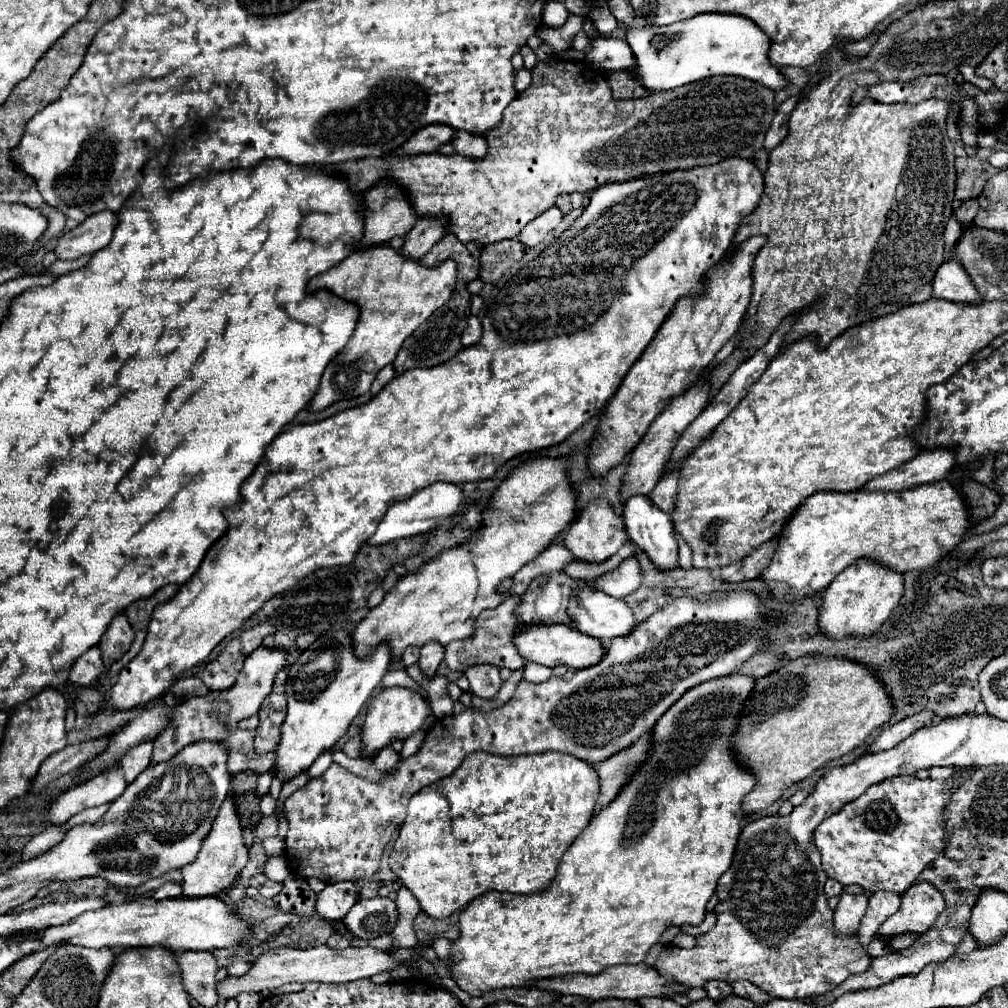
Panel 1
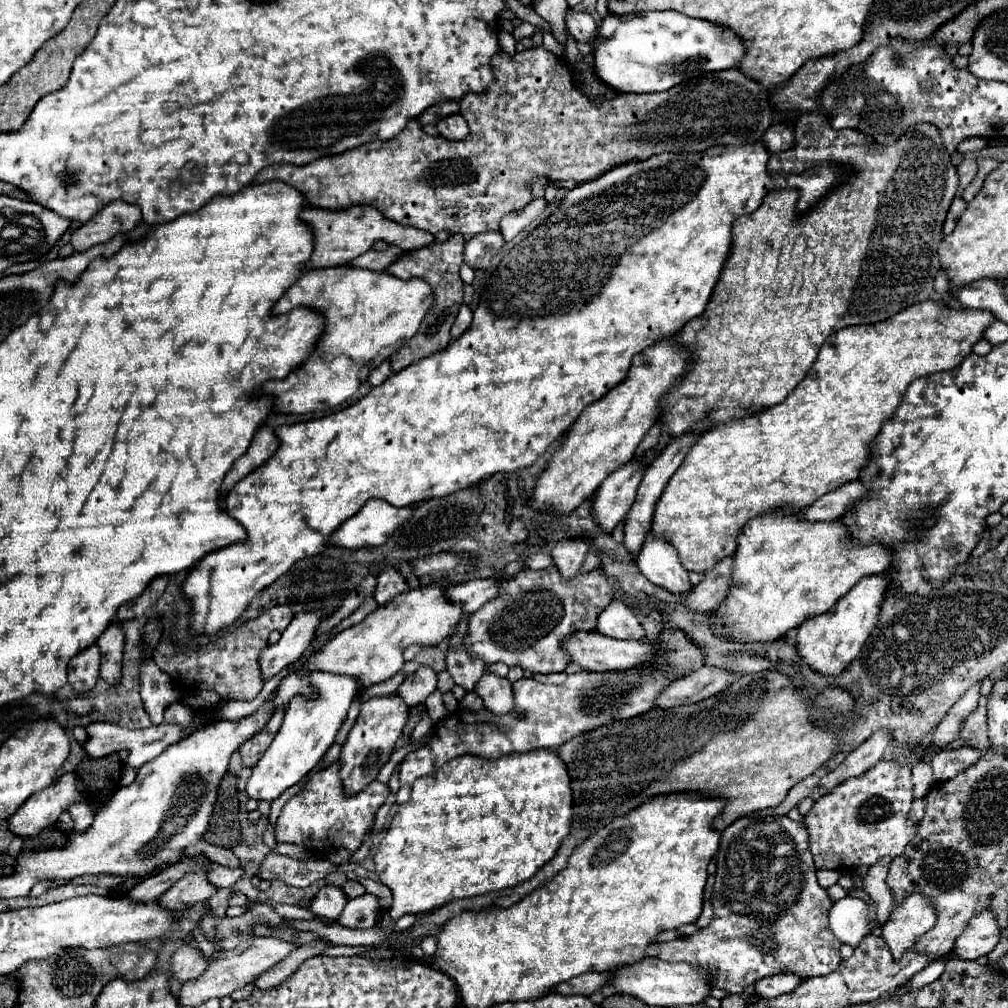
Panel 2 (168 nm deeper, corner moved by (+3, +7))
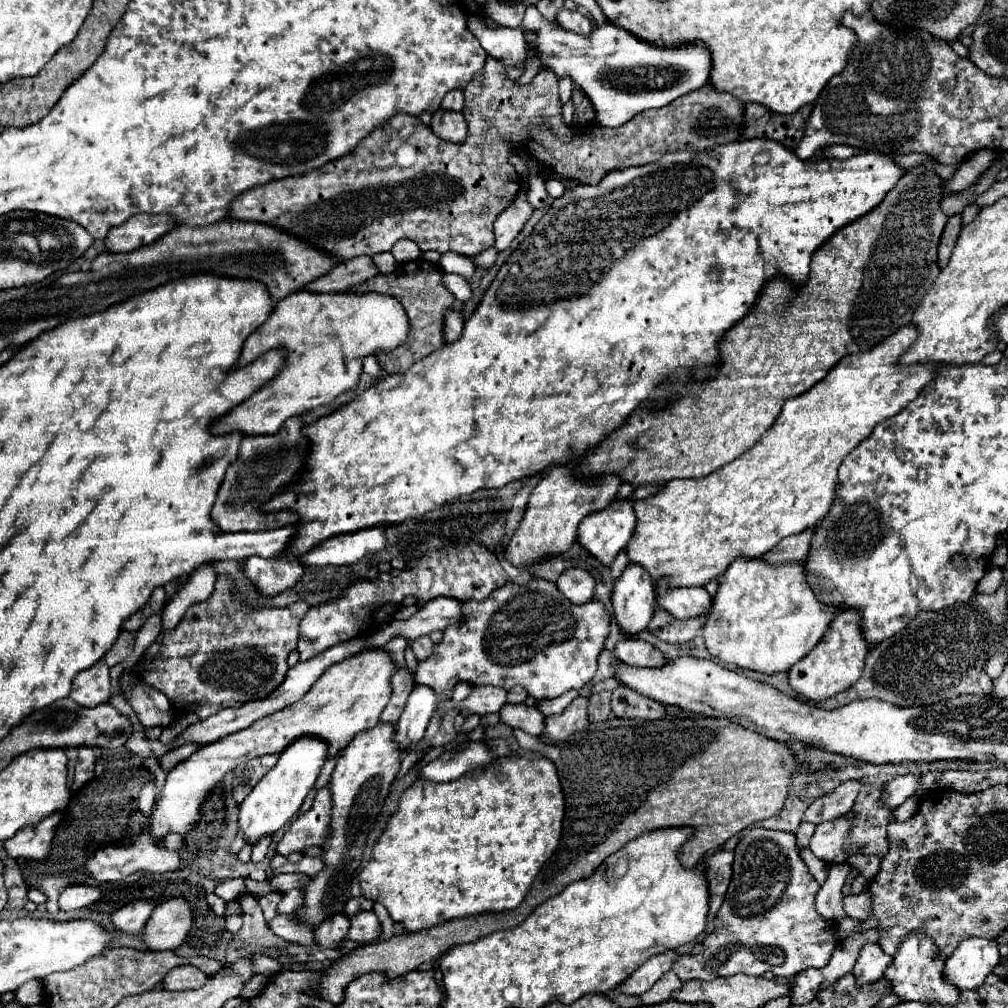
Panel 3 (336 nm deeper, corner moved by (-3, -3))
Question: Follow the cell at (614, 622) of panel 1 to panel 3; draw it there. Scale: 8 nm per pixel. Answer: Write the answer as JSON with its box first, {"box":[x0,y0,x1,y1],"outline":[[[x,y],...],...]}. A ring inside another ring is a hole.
{"box":[613,637,667,667],"outline":[[[623,637],[613,653],[621,663],[631,667],[663,667],[667,663],[667,659],[657,647],[637,637]]]}

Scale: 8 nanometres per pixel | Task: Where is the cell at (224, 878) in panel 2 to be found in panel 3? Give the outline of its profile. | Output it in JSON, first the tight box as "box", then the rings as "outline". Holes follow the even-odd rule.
{"box":[111,901,153,935],"outline":[[[133,901],[129,905],[123,905],[111,915],[111,923],[117,931],[125,935],[139,935],[153,911],[153,903],[147,901]]]}

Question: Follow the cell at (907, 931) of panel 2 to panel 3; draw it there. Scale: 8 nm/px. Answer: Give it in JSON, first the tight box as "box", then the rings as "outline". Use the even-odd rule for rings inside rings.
{"box":[885,933,959,1005],"outline":[[[913,933],[903,939],[899,951],[893,955],[893,963],[885,971],[885,979],[891,983],[891,993],[897,995],[899,1003],[919,1001],[919,1003],[957,1005],[959,989],[955,989],[943,979],[943,965],[945,965],[945,957],[937,959],[935,945],[931,943],[931,939],[921,933]]]}

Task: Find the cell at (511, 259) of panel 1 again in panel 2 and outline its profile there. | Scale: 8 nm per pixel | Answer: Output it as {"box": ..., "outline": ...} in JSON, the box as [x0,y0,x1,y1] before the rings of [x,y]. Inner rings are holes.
{"box":[465,233,505,269],"outline":[[[483,233],[475,235],[471,241],[465,243],[465,263],[473,269],[487,269],[491,259],[501,253],[505,247],[501,233]]]}

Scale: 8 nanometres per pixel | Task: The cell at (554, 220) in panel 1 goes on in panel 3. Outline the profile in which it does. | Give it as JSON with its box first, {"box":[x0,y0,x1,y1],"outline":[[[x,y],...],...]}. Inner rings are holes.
{"box":[495,193,533,251],"outline":[[[519,193],[515,197],[515,201],[497,217],[495,221],[495,249],[503,251],[511,245],[511,241],[517,237],[517,233],[521,231],[521,227],[525,225],[525,221],[531,217],[533,207],[527,203],[525,193]]]}

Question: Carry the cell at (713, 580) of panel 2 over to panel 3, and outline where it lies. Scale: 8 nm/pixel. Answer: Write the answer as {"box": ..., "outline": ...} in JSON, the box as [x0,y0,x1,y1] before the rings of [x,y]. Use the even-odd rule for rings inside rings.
{"box":[647,607,707,645],"outline":[[[657,607],[653,619],[651,619],[649,625],[647,625],[647,629],[649,629],[651,633],[655,633],[661,641],[679,645],[679,643],[691,641],[691,639],[703,629],[705,619],[707,619],[707,615],[703,615],[703,617],[699,617],[699,619],[679,621],[679,619],[675,619],[673,615],[669,615],[665,609]]]}

